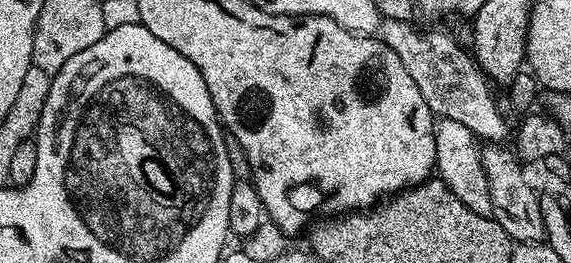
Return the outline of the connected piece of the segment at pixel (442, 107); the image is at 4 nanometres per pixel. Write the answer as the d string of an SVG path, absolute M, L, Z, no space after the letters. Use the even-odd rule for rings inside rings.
M383 19L378 36L380 40L398 54L404 69L417 84L422 98L431 108L433 115L440 118L457 120L470 128L477 139L500 144L510 134L505 120L498 114L496 100L492 96L491 85L479 71L473 57L458 46L450 36L434 34L430 38L418 32L413 23Z

